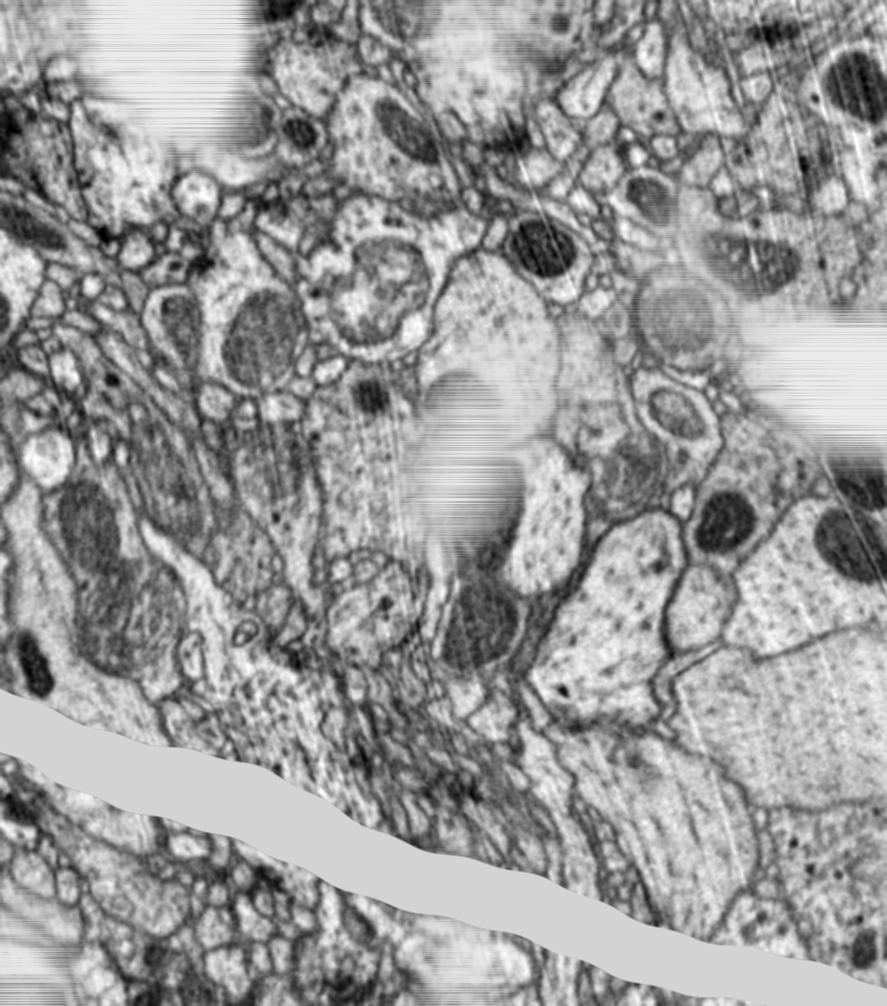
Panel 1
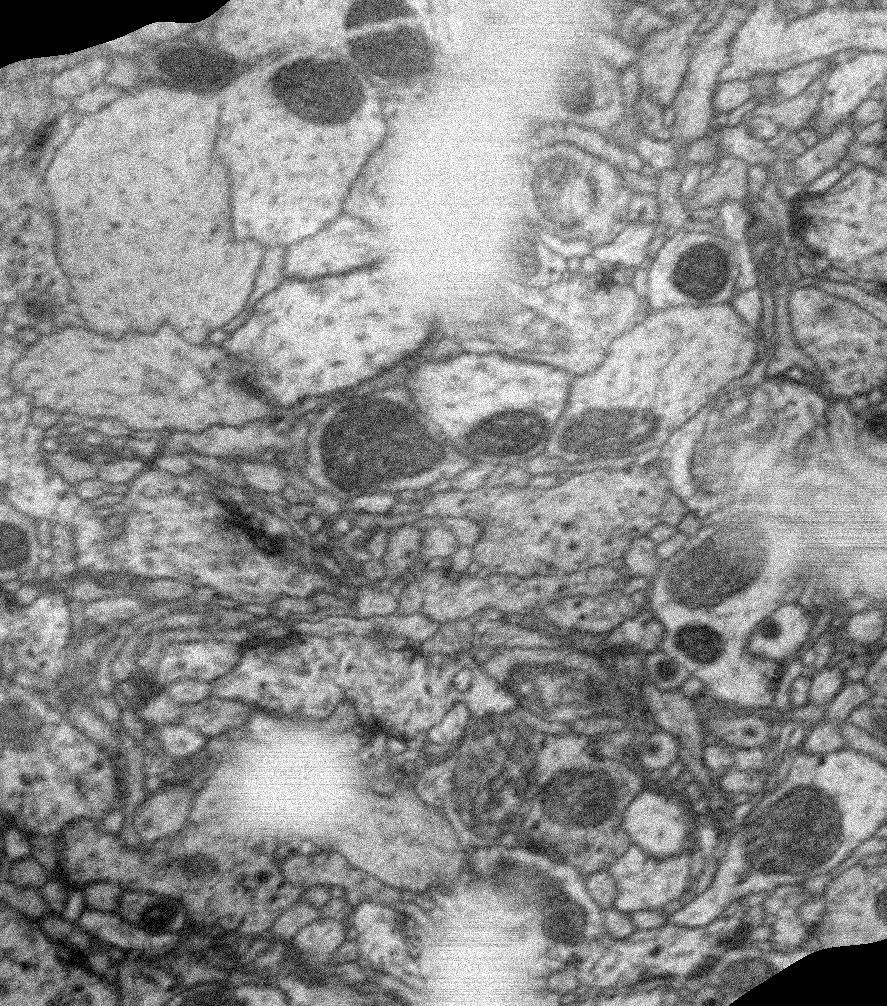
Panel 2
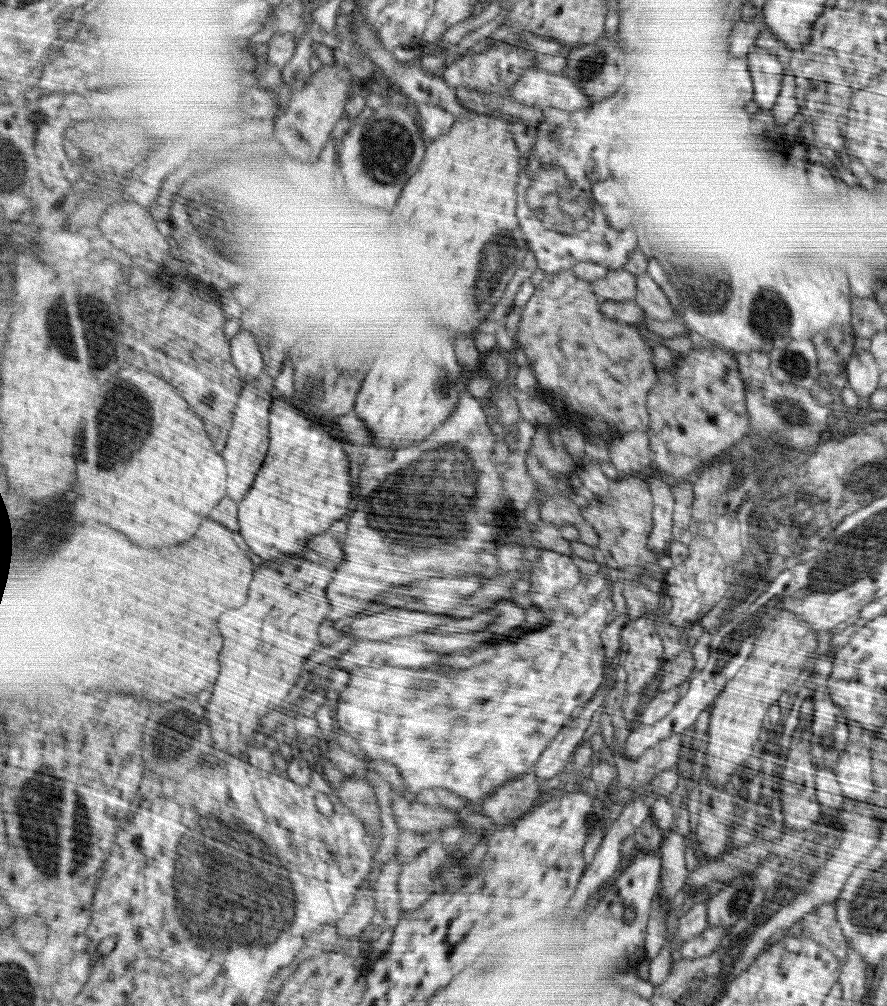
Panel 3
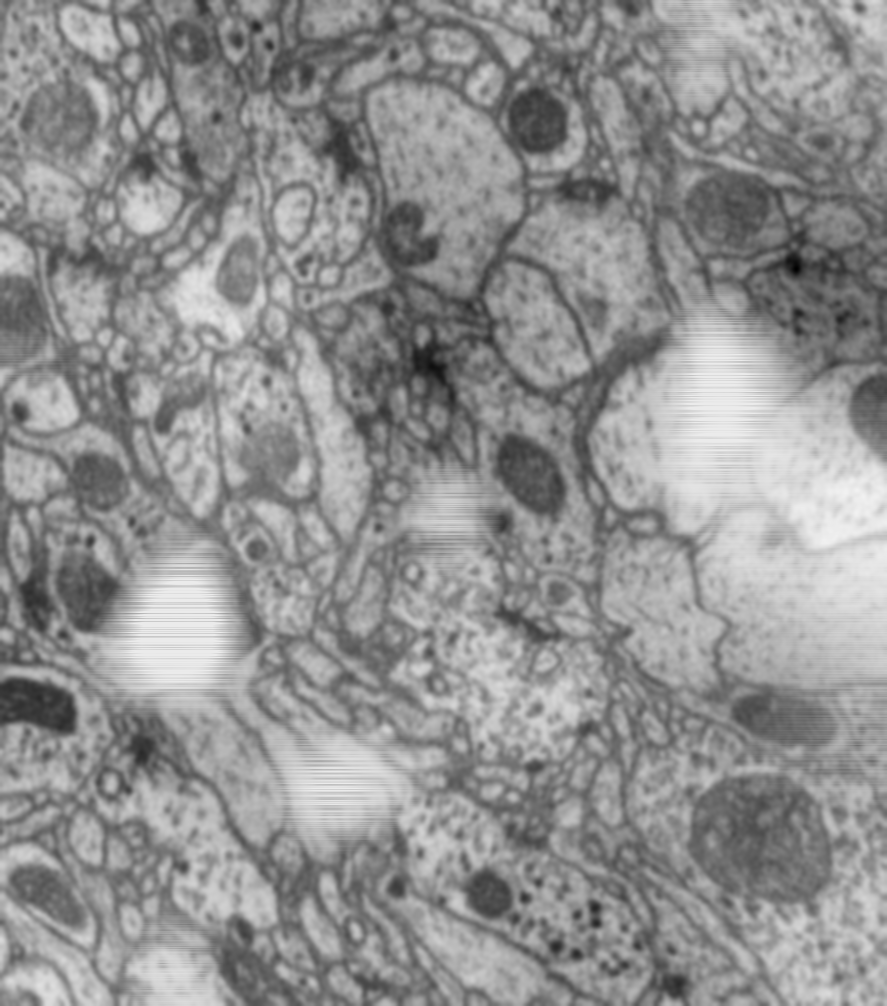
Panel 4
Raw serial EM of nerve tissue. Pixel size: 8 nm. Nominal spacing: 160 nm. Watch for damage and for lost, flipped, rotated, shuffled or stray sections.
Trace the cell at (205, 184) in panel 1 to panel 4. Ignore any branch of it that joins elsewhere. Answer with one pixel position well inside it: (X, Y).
(168, 129)

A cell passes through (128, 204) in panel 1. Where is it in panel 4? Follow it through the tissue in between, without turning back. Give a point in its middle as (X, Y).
(94, 33)

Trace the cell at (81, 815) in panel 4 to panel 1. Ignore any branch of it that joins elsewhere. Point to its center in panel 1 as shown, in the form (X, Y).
(30, 872)

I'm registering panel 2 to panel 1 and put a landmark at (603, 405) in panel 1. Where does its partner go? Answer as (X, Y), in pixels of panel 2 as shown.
(553, 324)

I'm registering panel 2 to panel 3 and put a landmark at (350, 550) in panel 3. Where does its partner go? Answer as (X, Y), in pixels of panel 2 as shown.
(315, 412)

